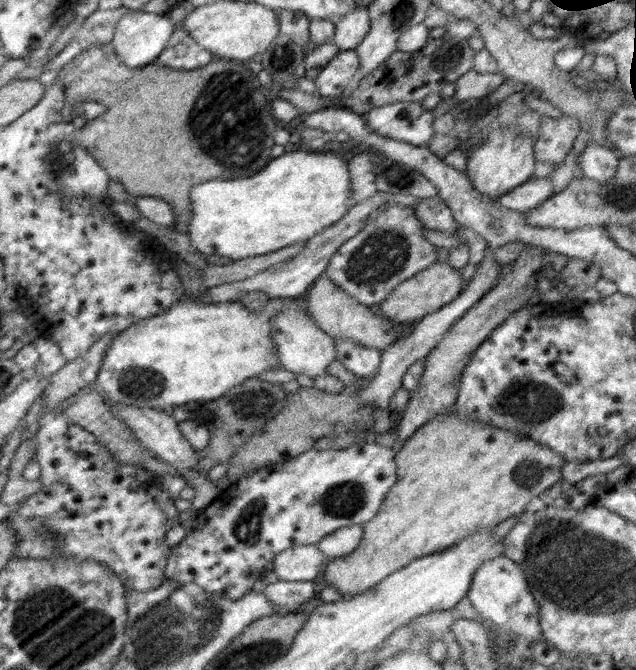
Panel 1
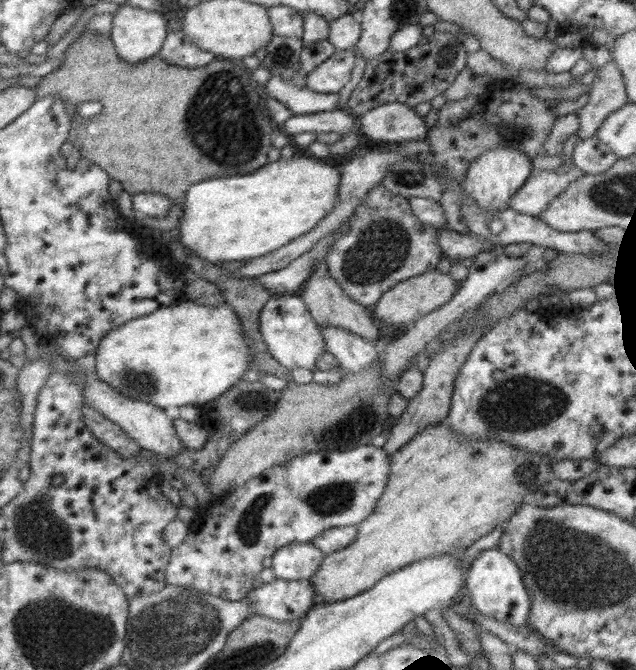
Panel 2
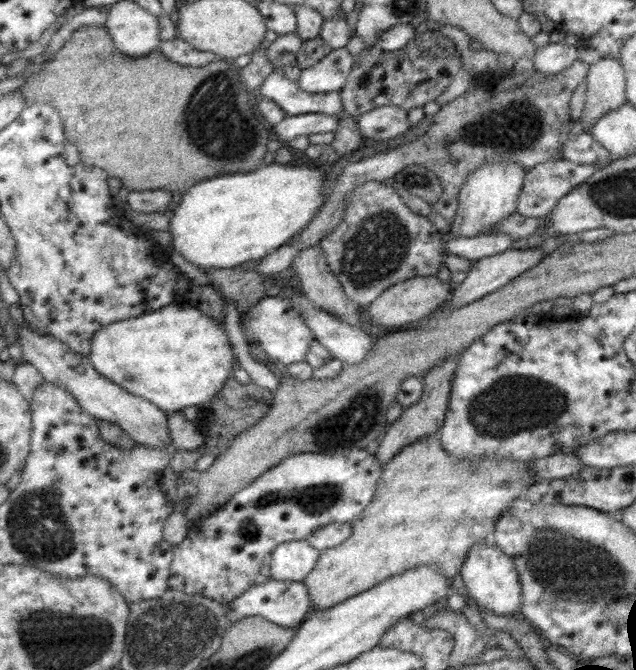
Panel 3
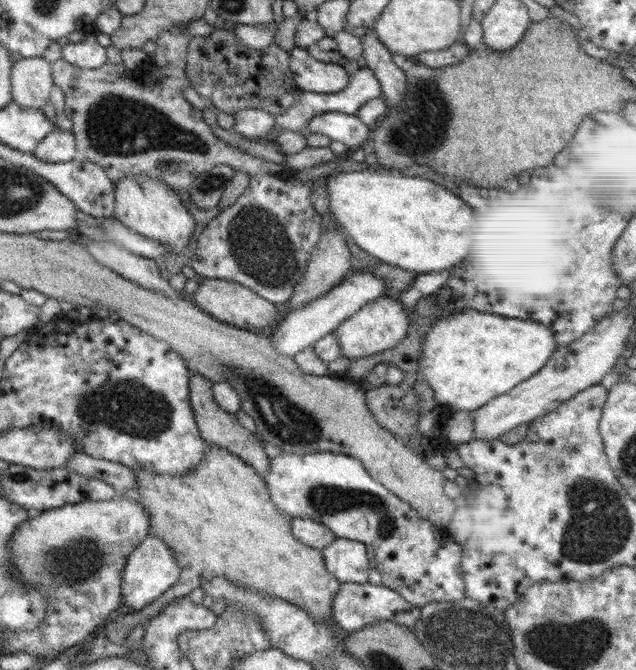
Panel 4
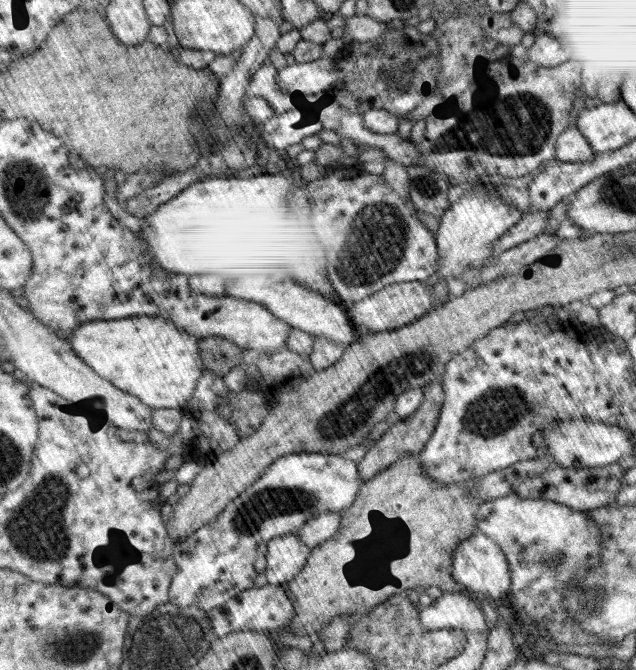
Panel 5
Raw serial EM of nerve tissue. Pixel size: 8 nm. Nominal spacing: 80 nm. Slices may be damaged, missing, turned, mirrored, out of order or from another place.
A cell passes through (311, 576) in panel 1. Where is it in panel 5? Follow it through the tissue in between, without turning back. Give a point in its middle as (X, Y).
(285, 556)

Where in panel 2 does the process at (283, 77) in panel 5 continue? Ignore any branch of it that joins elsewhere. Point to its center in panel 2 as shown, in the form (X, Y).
(331, 76)

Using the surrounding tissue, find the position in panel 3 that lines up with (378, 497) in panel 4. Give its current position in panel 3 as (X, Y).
(257, 497)

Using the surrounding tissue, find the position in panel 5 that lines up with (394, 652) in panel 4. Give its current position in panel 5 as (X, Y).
(241, 652)

